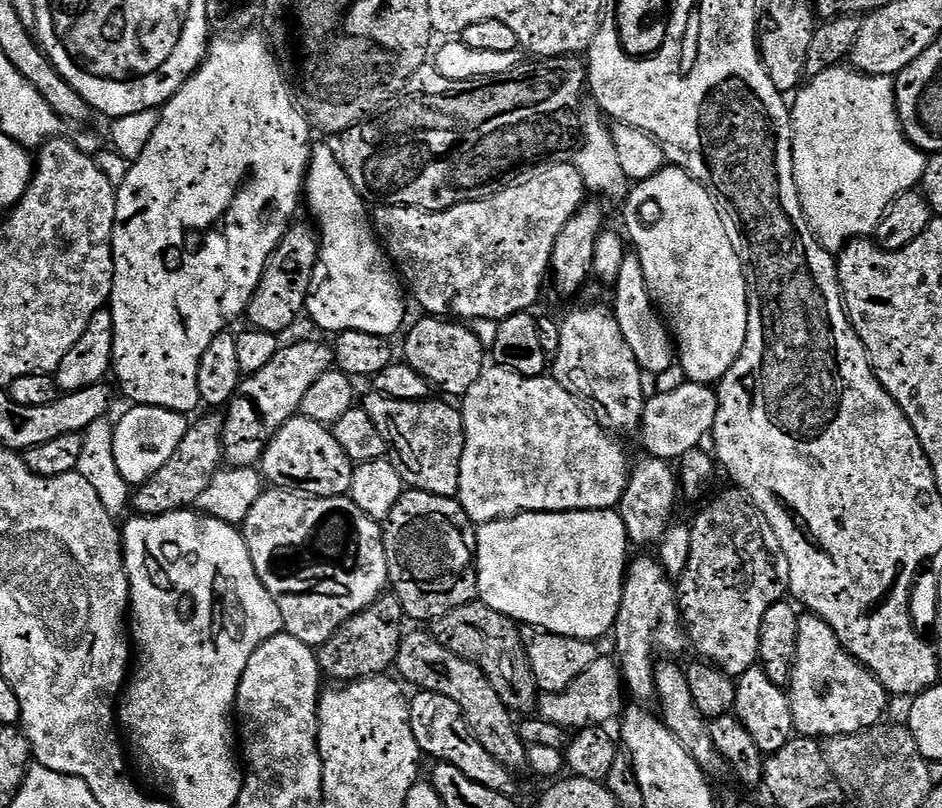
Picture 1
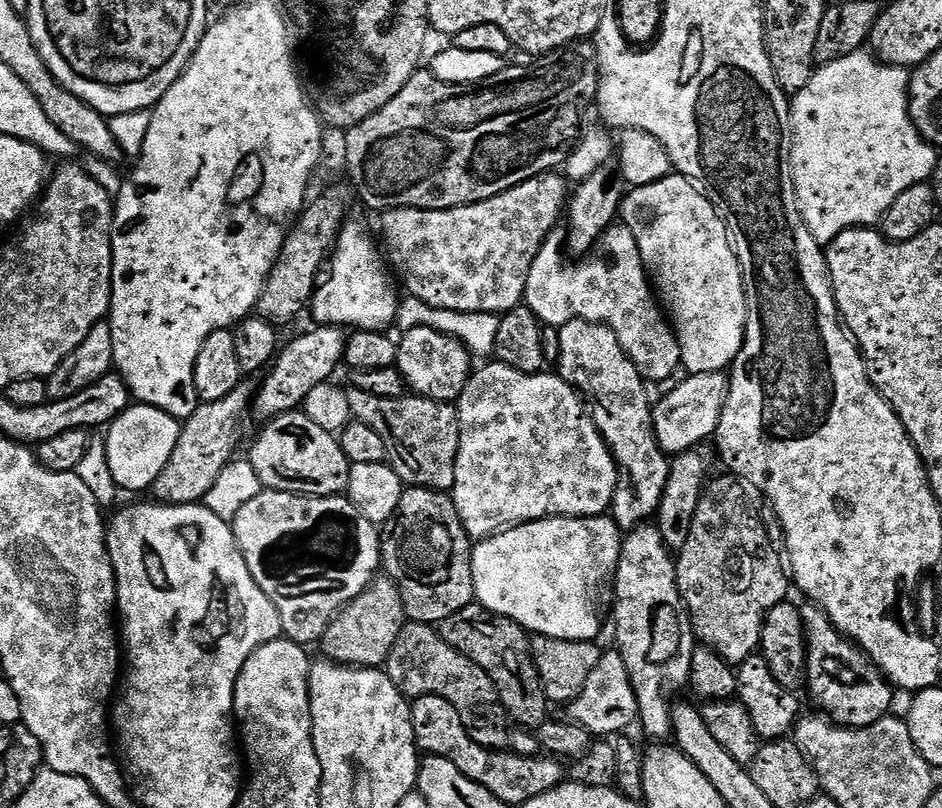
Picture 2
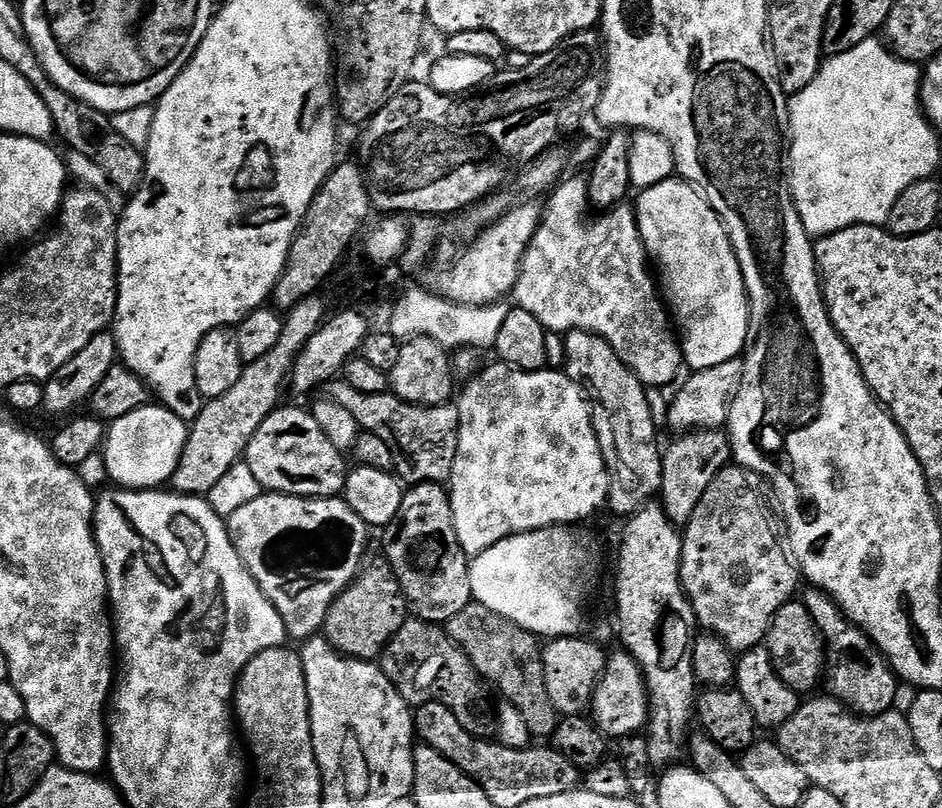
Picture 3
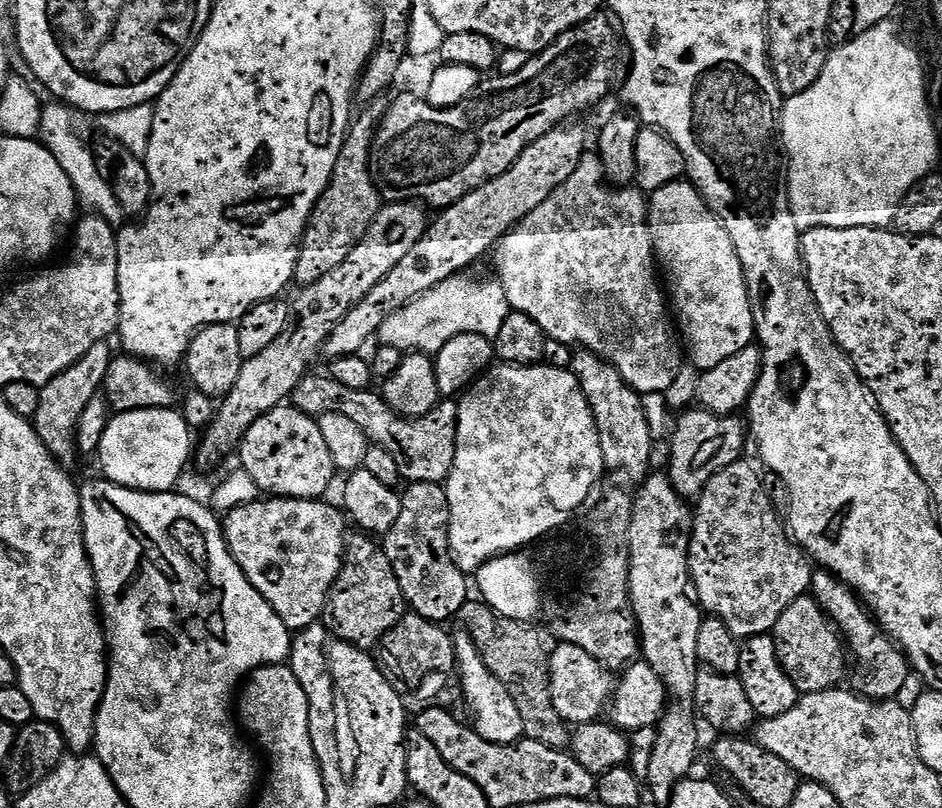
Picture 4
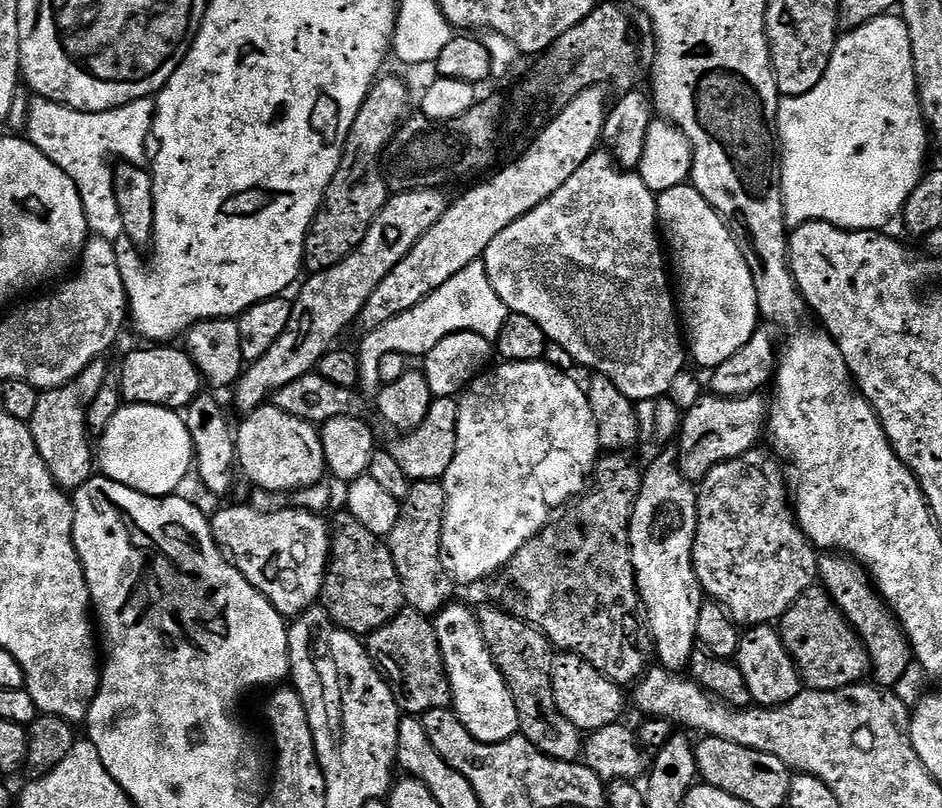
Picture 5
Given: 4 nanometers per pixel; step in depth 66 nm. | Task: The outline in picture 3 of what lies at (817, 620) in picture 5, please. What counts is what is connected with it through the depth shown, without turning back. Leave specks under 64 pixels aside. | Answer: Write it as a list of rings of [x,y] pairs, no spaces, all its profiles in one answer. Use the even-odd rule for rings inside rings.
[[[790,602],[786,606],[782,606],[782,610],[778,610],[778,614],[774,614],[766,637],[766,647],[774,662],[774,670],[778,670],[778,678],[782,678],[782,682],[786,682],[786,686],[790,686],[790,690],[801,694],[812,694],[817,691],[815,688],[819,684],[821,687],[826,676],[826,645],[814,618],[810,616],[810,610],[806,610],[806,606],[802,602]]]

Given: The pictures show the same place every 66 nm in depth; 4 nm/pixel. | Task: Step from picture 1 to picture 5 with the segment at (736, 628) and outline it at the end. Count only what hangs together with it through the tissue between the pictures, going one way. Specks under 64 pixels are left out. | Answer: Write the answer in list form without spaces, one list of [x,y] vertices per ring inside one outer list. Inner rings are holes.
[[[753,450],[714,466],[702,481],[696,502],[698,526],[692,555],[696,577],[705,593],[721,604],[740,626],[779,621],[794,601],[818,580],[818,552],[796,520],[790,488],[788,492],[784,485],[784,472],[760,451]]]

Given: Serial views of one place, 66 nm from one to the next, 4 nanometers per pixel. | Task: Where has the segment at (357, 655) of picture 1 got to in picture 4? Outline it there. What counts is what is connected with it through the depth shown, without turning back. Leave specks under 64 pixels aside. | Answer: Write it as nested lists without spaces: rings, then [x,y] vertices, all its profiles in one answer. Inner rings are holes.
[[[368,534],[351,537],[344,553],[342,570],[328,591],[322,617],[324,627],[339,640],[365,650],[375,649],[406,615],[402,586],[398,586],[394,566],[390,566],[390,558],[386,558],[383,547],[372,540],[375,539]]]

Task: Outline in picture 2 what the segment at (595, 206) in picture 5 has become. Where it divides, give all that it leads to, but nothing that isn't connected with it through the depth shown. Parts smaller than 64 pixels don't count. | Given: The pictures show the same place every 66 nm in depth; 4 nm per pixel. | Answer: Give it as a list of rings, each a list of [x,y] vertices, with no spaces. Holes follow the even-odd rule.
[[[613,226],[602,237],[602,249],[608,257],[605,260],[592,260],[584,258],[579,262],[572,262],[569,268],[564,268],[564,256],[566,257],[566,244],[559,235],[549,236],[547,242],[540,247],[534,260],[534,266],[530,268],[530,274],[526,280],[523,303],[537,316],[541,325],[556,324],[563,326],[571,320],[589,320],[595,324],[604,324],[622,342],[622,350],[638,366],[640,375],[645,380],[665,382],[670,374],[681,365],[680,344],[676,340],[675,331],[666,319],[654,289],[650,283],[648,272],[644,269],[642,254],[638,250],[638,242],[634,242],[634,234],[626,226]]]

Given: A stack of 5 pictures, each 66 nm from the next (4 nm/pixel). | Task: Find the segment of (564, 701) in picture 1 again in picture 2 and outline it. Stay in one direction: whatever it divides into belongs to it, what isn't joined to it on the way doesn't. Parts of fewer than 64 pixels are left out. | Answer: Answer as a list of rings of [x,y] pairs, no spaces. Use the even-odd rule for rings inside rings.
[[[618,650],[605,651],[601,655],[598,666],[586,678],[586,686],[582,686],[582,694],[574,698],[566,706],[566,716],[571,723],[581,724],[585,730],[596,738],[615,738],[629,731],[631,724],[637,723],[640,710],[626,662]]]

